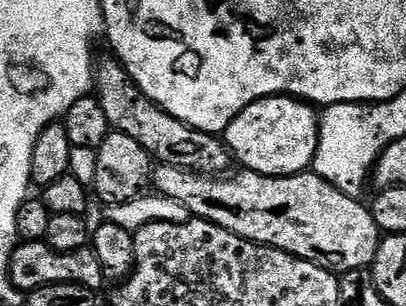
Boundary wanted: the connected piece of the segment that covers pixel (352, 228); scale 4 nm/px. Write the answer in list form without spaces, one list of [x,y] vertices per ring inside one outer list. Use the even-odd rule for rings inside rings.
[[[160,164],[152,171],[151,185],[156,186],[154,188],[156,194],[184,204],[193,218],[203,218],[205,222],[218,224],[246,240],[258,243],[259,246],[272,246],[275,250],[324,266],[333,272],[363,270],[371,267],[380,247],[382,231],[378,228],[371,209],[365,203],[363,206],[363,201],[344,194],[314,172],[288,177],[256,174],[245,168],[240,172],[237,178],[228,178],[229,176],[198,174],[195,170],[185,170],[183,166]]]

